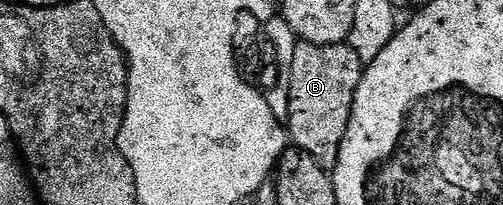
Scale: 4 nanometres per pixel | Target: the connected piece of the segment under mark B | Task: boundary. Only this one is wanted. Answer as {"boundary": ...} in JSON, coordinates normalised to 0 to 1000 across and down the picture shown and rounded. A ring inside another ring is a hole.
{"boundary":[[[592,200],[579,317],[571,654],[581,707],[612,741],[642,824],[660,834],[674,780],[682,663],[698,585],[698,527],[722,317],[692,215],[636,224]]]}

